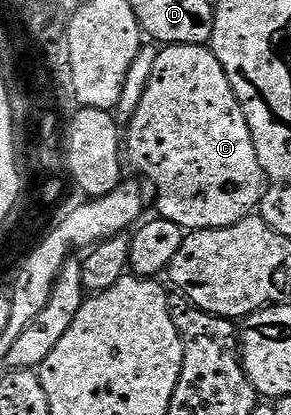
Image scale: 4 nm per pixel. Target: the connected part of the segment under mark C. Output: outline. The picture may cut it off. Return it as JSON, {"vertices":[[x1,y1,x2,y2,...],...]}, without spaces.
{"vertices":[[181,45,180,47,164,46,159,52,157,61,153,61,153,77,149,77,149,85,145,89,145,97,141,97,141,105,137,105,137,113,133,113,130,123,125,127,125,151,135,162,135,167,141,174,147,175,149,182,155,186,155,203,159,206,158,214,164,219,181,225,188,232,204,231,210,227,228,227,237,221,241,221,247,215,252,214,260,206,265,190,265,176,263,166,259,163,257,149,253,145,251,130,247,124,247,118,243,115,243,107,239,104,239,98,233,93,229,85,229,77,217,61,217,57,211,52,210,46,194,47,193,45]]}

